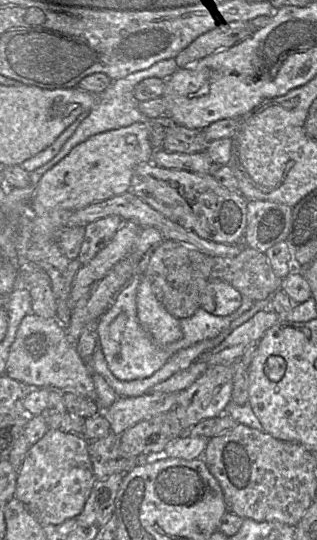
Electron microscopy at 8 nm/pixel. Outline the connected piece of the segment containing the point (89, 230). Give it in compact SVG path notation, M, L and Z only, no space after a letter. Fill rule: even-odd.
M107 216L85 226L85 237L79 257L83 265L89 263L114 238L124 221L118 216Z

